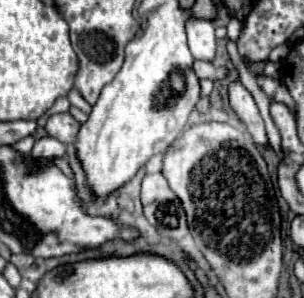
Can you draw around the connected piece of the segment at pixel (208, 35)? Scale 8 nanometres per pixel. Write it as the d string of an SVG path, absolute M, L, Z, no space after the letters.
M188 21L186 31L188 31L188 47L194 59L214 61L216 57L214 25L210 21Z

